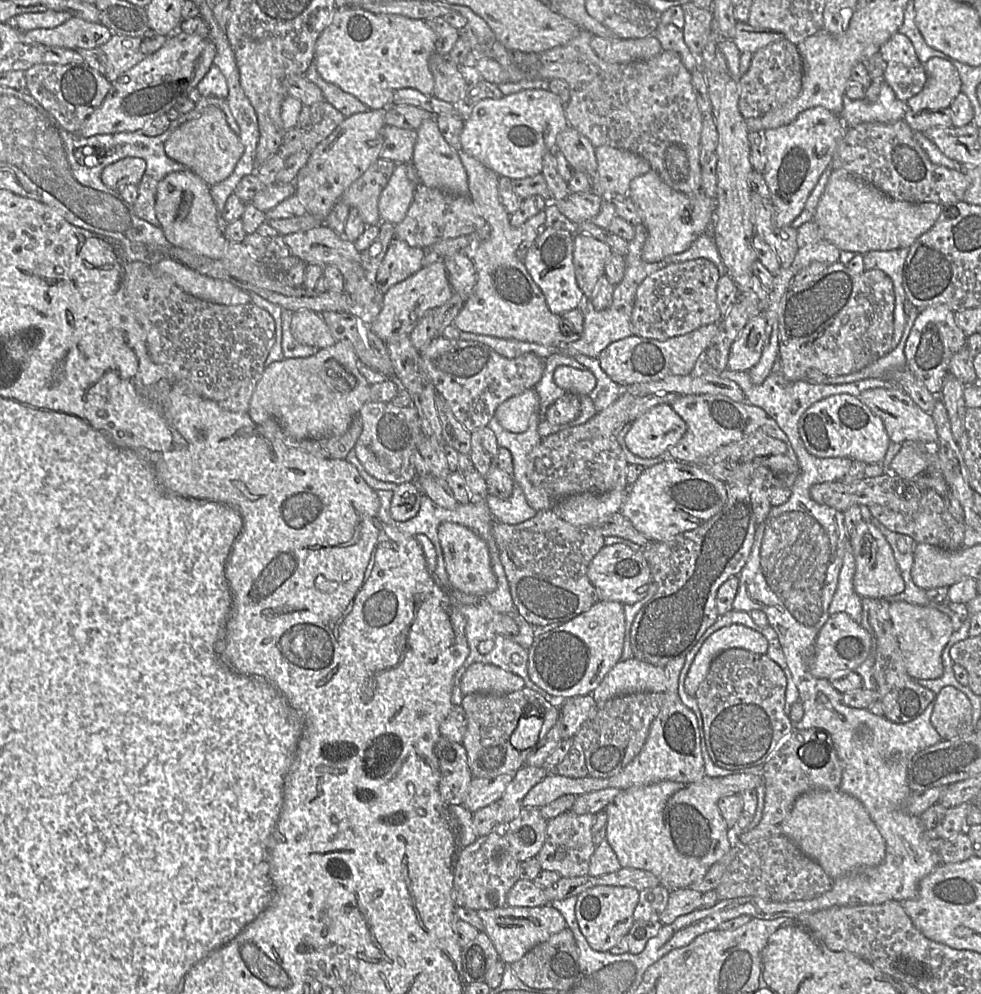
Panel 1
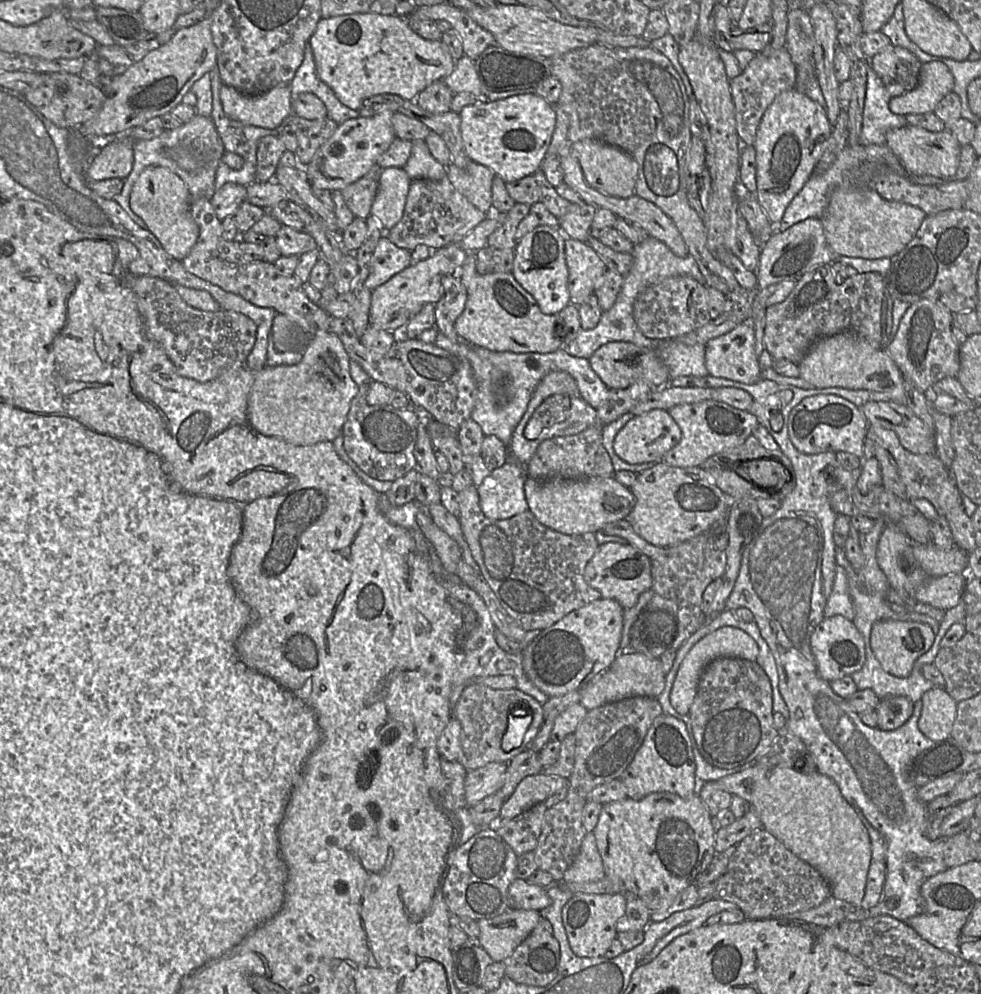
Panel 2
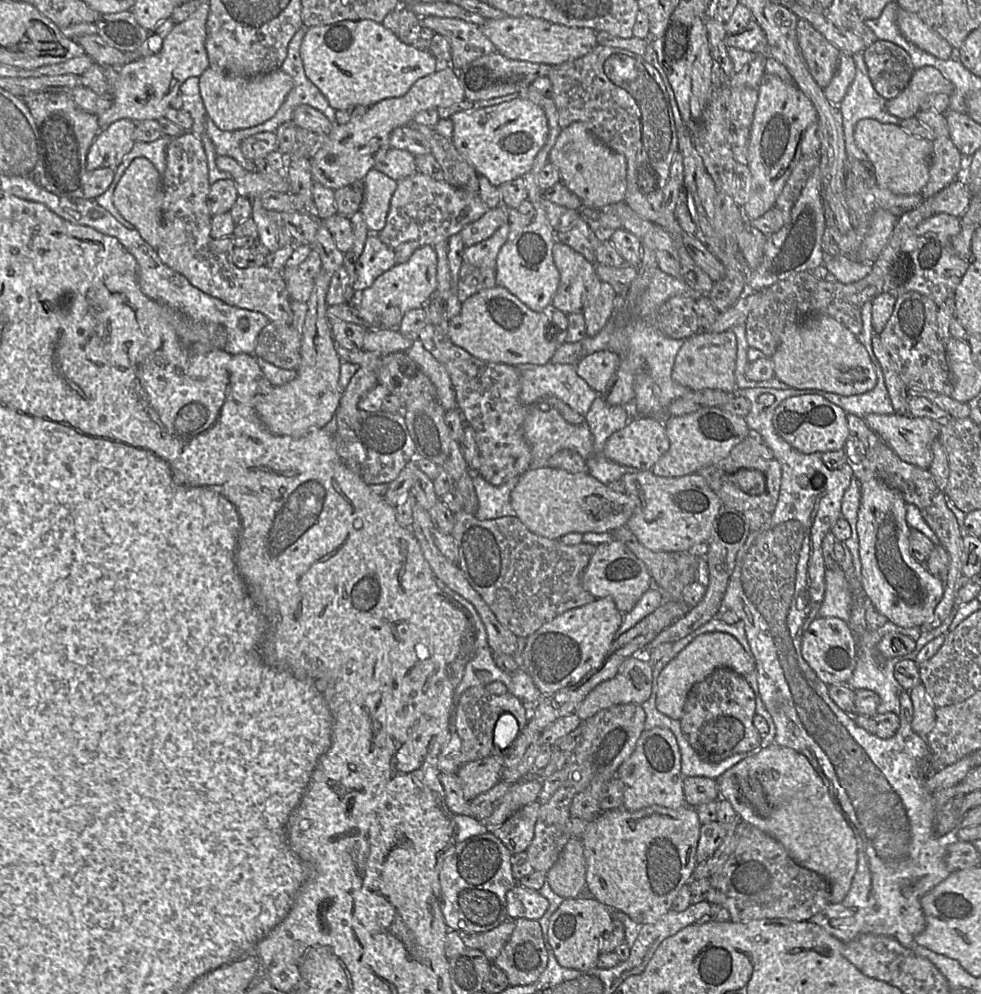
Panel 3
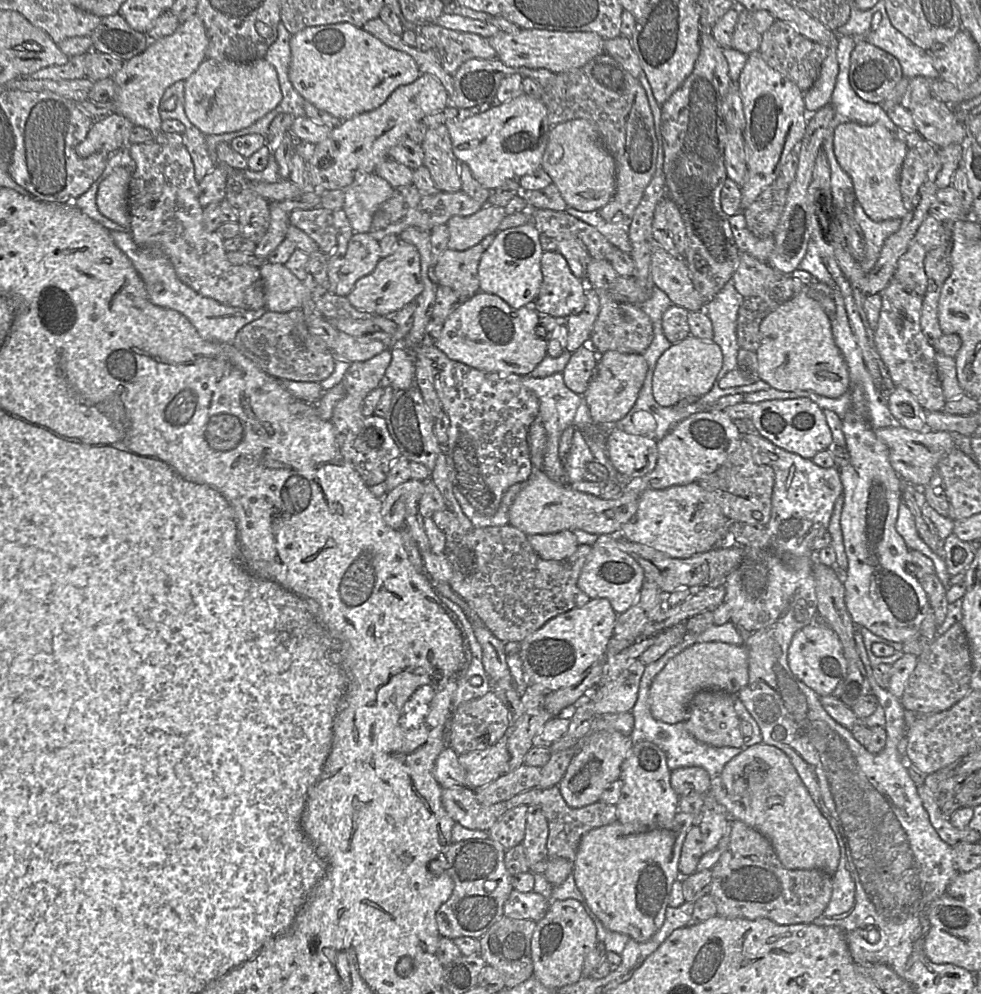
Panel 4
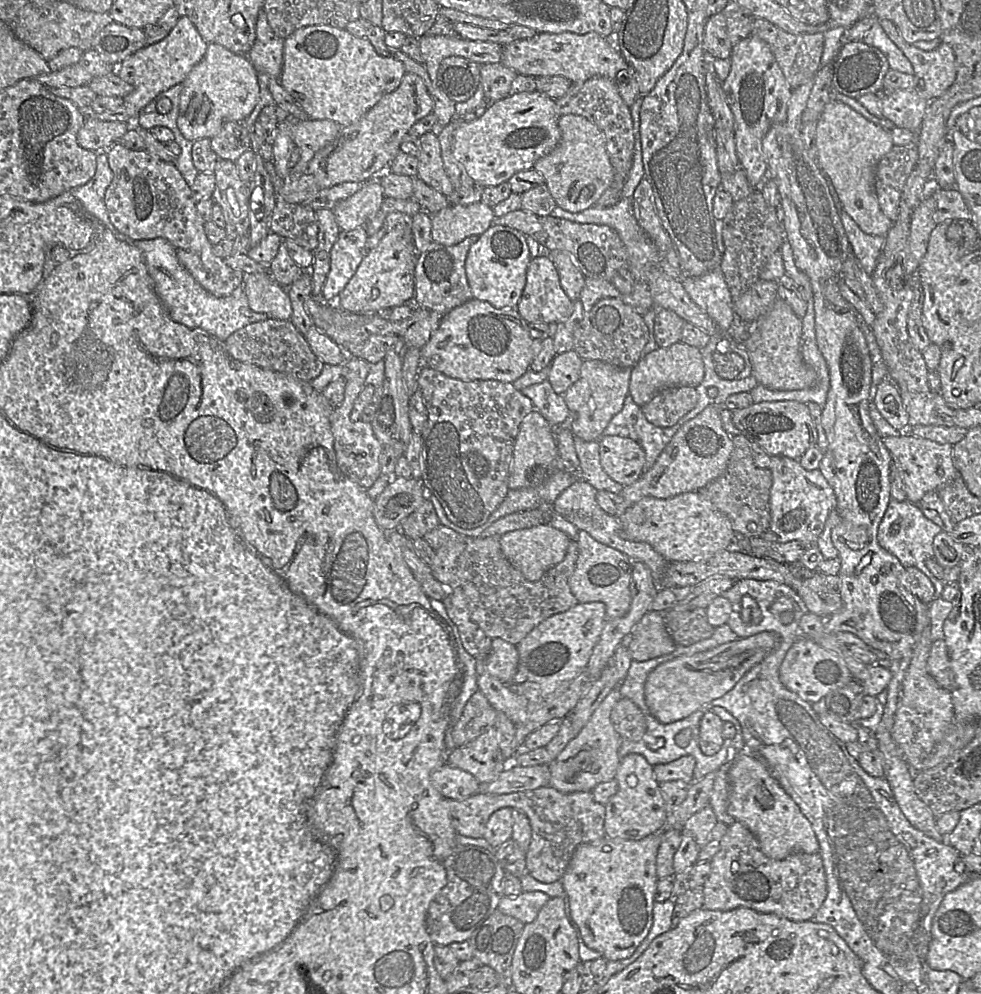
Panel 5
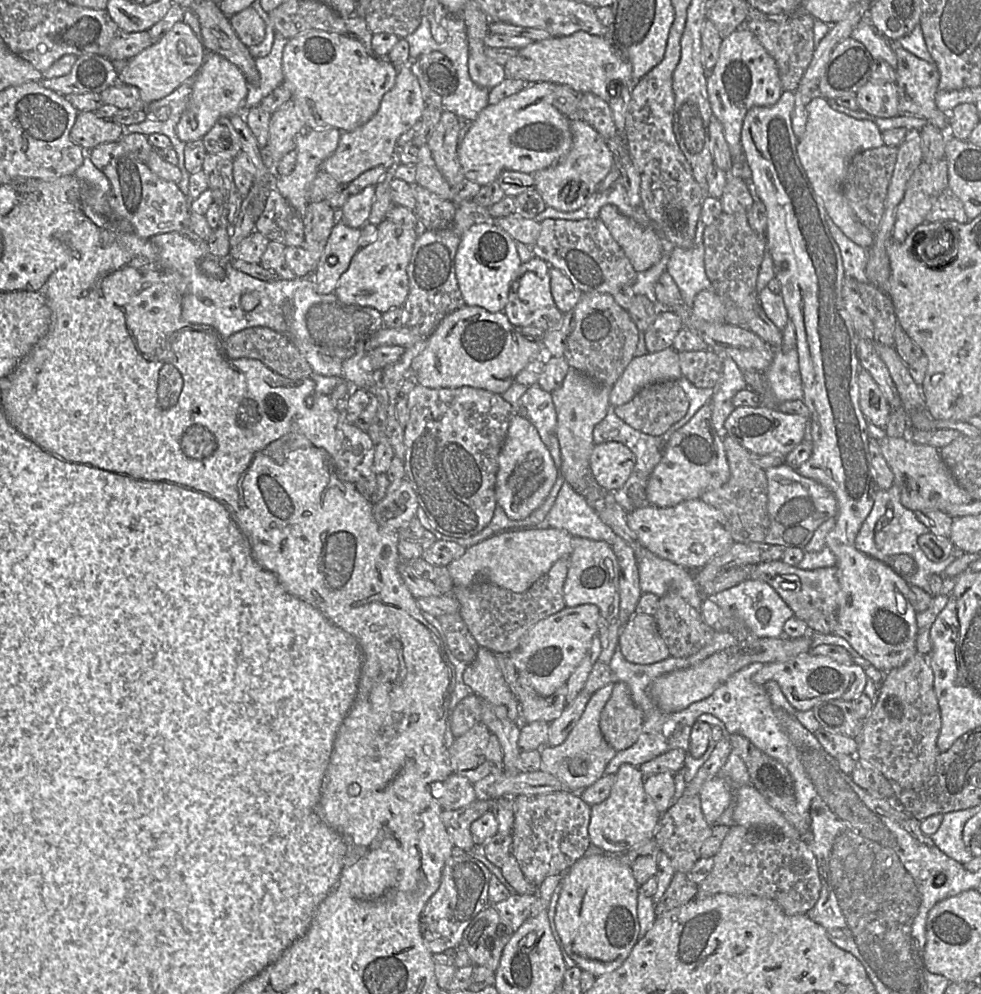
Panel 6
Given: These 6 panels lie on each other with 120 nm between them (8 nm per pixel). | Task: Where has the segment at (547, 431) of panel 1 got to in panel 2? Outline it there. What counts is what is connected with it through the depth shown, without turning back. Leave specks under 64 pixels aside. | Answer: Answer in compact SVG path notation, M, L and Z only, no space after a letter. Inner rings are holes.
M556 394L545 399L525 426L524 435L528 439L535 439L543 429L564 421L569 415L572 400L565 394Z

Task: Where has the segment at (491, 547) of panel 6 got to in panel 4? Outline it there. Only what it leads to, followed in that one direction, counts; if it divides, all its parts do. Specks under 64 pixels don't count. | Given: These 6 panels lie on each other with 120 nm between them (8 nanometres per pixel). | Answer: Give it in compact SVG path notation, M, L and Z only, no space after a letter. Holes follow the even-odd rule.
M570 530L528 535L528 541L540 558L556 561L570 557L579 545L575 534Z

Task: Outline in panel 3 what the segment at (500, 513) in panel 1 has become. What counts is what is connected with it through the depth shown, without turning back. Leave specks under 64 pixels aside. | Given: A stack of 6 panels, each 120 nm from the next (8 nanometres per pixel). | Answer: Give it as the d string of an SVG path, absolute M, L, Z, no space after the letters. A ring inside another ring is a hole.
M473 475L473 487L478 500L478 509L474 516L478 520L491 520L505 516L515 516L510 495L516 487L519 477L494 486L480 475Z

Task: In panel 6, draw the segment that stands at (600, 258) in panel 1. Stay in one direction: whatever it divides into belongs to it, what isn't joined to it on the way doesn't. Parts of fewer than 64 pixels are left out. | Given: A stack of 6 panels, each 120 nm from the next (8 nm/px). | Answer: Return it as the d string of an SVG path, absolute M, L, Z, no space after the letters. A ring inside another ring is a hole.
M538 257L520 265L511 283L508 301L503 310L515 327L535 327L547 333L561 324L564 313L558 309L552 297L549 268L548 263Z

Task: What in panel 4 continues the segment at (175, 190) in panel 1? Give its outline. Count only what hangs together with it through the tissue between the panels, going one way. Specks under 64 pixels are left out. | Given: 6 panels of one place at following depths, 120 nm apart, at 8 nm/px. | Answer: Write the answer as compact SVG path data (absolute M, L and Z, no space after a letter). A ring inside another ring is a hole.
M117 168L100 184L96 194L96 205L100 213L127 229L130 225L128 210L130 179L129 169Z

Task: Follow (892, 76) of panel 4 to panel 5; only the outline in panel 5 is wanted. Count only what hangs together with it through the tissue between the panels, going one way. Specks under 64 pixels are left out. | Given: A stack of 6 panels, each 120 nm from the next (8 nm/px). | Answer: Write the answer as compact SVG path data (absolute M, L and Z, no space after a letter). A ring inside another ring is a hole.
M861 41L848 42L833 60L832 94L843 94L856 99L866 94L881 94L884 77L890 69L886 56L879 49Z

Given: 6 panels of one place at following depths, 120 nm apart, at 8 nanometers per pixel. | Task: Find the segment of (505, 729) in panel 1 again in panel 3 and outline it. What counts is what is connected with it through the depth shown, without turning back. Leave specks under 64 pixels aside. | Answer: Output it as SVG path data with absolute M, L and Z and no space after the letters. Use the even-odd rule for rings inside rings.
M474 686L465 690L455 705L453 696L452 729L461 739L460 765L500 752L505 754L503 748L499 747L500 736L496 736L496 744L494 743L495 724L504 713L515 717L519 732L521 732L531 717L531 708L509 692L495 695L482 686Z

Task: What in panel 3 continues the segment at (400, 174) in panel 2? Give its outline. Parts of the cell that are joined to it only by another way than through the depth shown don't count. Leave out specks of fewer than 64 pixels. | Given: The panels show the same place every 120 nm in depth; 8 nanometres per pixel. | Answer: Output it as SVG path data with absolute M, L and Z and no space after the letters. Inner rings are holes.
M375 168L362 181L364 193L359 212L364 216L370 233L377 234L386 224L390 201L398 182Z

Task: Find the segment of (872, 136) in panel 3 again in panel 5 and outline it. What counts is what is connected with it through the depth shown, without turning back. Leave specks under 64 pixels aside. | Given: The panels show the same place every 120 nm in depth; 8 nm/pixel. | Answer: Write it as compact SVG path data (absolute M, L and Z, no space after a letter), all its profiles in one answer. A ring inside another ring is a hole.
M831 100L816 123L814 143L818 165L832 184L846 213L864 233L886 235L893 221L880 208L875 176L879 161L895 146L890 131L867 120L849 106Z

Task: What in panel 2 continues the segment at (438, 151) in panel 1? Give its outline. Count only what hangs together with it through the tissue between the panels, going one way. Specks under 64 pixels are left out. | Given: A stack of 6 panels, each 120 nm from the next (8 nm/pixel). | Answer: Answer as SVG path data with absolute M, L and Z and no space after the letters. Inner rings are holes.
M425 140L414 141L411 155L403 168L411 180L441 181L447 176L447 168L431 155Z

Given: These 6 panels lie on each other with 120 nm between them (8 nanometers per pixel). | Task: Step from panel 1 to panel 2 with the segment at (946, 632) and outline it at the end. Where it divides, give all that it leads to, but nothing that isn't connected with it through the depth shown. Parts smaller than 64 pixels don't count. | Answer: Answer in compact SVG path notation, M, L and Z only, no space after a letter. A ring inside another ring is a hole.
M881 620L876 622L870 635L872 652L881 668L897 677L911 675L918 658L933 645L936 633L932 626L915 621Z

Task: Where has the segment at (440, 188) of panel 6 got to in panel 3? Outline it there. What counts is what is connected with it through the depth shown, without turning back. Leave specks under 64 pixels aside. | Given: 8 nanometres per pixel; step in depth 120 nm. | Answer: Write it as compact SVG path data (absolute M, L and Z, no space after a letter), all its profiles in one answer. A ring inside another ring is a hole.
M451 118L440 119L433 126L419 125L412 120L407 124L418 130L427 139L430 150L443 171L446 183L455 188L465 187L477 172L465 160L453 144L453 122Z

